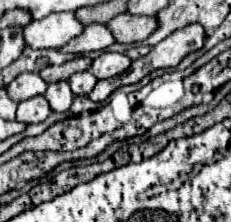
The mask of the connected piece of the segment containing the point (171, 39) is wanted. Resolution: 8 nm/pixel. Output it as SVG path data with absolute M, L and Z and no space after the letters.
M199 23L177 29L169 37L165 37L161 43L151 47L151 51L145 57L139 57L137 61L133 61L127 71L123 71L121 75L99 81L97 87L87 97L91 101L101 103L121 85L137 83L155 69L177 67L185 55L201 49L203 43L205 43L205 31L203 31L203 27Z

